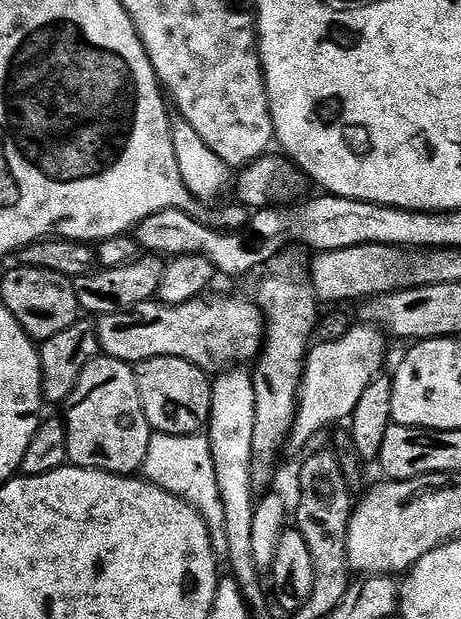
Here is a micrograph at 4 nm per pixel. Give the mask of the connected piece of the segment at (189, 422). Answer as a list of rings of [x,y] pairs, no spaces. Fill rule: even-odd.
[[[160,356],[136,366],[144,416],[151,431],[168,436],[192,436],[207,429],[212,408],[212,378],[188,360]]]

